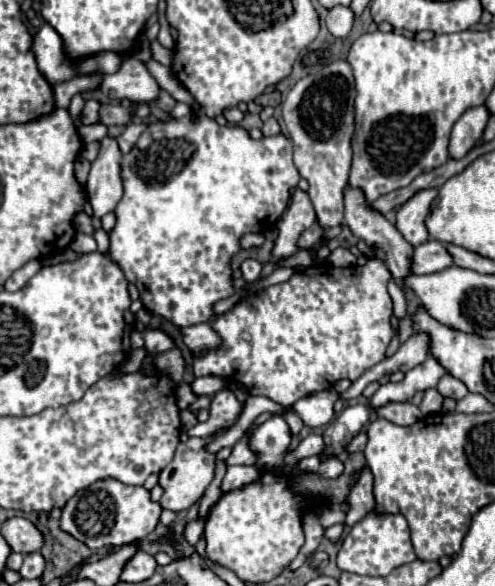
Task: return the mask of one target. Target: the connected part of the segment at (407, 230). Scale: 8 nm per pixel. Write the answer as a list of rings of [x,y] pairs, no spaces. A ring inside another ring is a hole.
[[[420,189],[396,211],[396,229],[404,235],[404,239],[412,247],[418,247],[424,241],[428,241],[424,219],[430,213],[430,205],[436,195],[438,195],[438,189]]]

